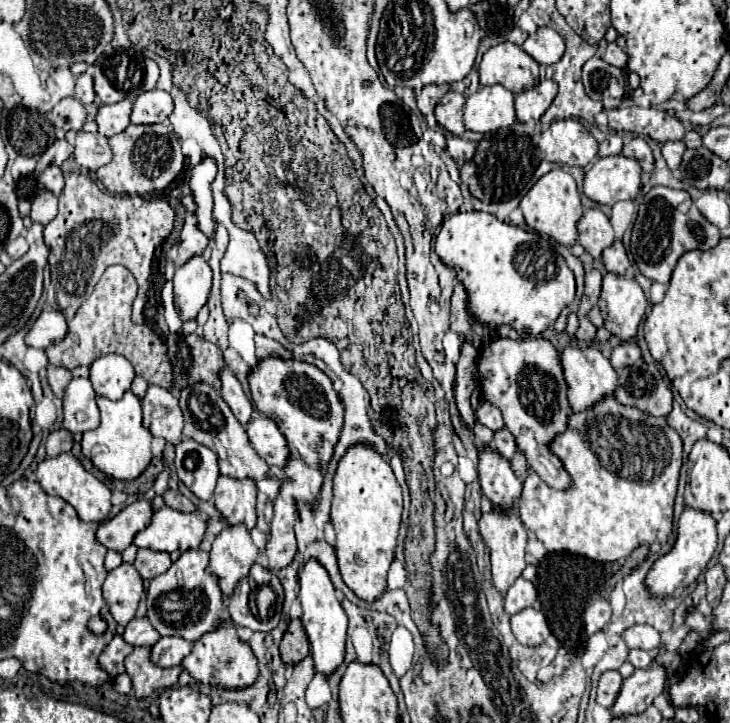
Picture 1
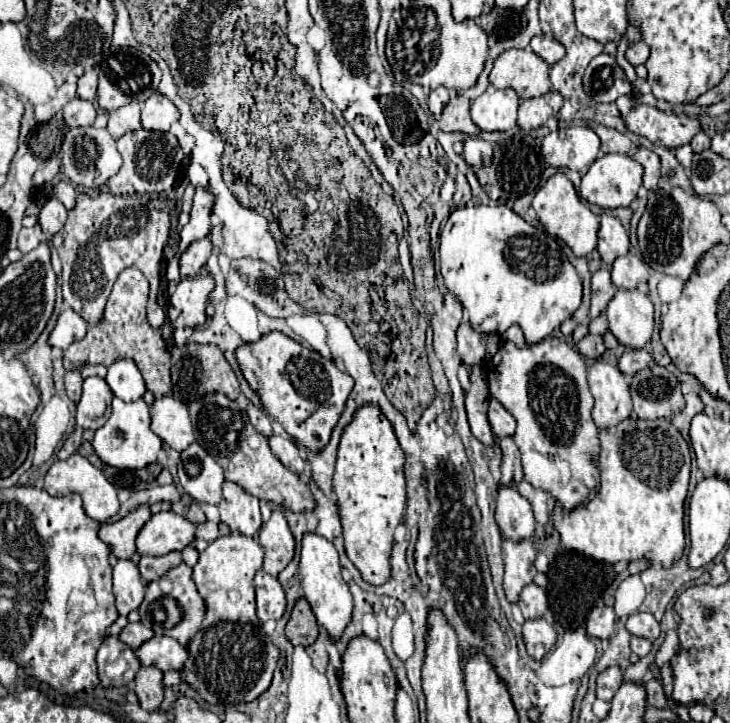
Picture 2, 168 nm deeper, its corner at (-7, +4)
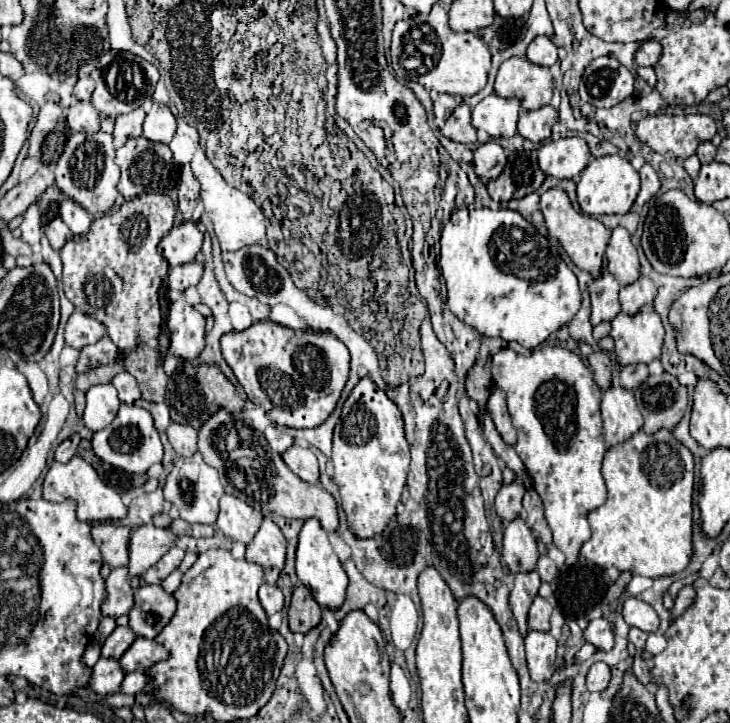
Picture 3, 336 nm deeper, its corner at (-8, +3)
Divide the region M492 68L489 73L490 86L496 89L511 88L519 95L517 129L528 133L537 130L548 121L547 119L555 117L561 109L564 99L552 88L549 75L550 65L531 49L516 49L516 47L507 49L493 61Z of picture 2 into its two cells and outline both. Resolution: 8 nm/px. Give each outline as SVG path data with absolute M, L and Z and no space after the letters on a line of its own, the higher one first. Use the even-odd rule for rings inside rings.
M513 47L503 51L493 61L492 68L490 86L514 89L520 100L543 96L552 88L550 65L529 48Z
M553 88L543 96L520 100L517 129L528 133L537 130L548 121L547 119L556 116L563 103L563 97Z

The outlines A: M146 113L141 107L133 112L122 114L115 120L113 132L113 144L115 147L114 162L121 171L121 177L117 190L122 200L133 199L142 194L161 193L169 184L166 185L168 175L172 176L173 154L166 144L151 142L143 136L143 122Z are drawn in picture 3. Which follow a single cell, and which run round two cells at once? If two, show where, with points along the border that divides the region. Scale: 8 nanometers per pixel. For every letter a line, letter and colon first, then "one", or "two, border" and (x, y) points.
A: two, border (142, 135), (131, 137), (115, 149)

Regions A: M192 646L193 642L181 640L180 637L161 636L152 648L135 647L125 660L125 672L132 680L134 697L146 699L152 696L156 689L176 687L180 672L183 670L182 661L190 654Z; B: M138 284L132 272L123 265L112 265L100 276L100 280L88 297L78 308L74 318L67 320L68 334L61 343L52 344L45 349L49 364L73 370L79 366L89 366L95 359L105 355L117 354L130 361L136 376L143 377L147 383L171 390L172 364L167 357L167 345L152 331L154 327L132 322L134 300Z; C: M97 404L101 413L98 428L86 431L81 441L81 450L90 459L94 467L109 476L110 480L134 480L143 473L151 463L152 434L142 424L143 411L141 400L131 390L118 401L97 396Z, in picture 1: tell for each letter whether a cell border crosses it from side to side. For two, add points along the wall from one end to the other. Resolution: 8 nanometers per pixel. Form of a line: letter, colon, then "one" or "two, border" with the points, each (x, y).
A: two, border (151, 648), (149, 650), (149, 660), (153, 664), (157, 664), (160, 667), (180, 666)
B: one
C: one

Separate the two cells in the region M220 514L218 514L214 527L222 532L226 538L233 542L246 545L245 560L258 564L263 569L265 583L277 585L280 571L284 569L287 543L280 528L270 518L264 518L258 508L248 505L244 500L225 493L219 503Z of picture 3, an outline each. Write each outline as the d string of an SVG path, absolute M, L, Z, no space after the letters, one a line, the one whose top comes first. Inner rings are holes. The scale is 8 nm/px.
M225 493L219 503L218 514L214 527L233 542L247 545L260 529L263 514L258 508L248 505L244 500Z
M264 518L260 529L246 545L245 560L263 569L265 583L277 585L280 571L284 569L287 543L280 528L270 518Z

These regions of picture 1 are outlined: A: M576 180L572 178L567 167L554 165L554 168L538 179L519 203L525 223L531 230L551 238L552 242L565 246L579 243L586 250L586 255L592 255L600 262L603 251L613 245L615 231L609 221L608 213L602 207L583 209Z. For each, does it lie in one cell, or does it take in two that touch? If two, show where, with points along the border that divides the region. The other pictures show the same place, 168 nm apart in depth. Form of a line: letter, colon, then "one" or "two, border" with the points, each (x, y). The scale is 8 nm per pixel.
A: two, border (585, 210), (576, 225), (577, 242)

